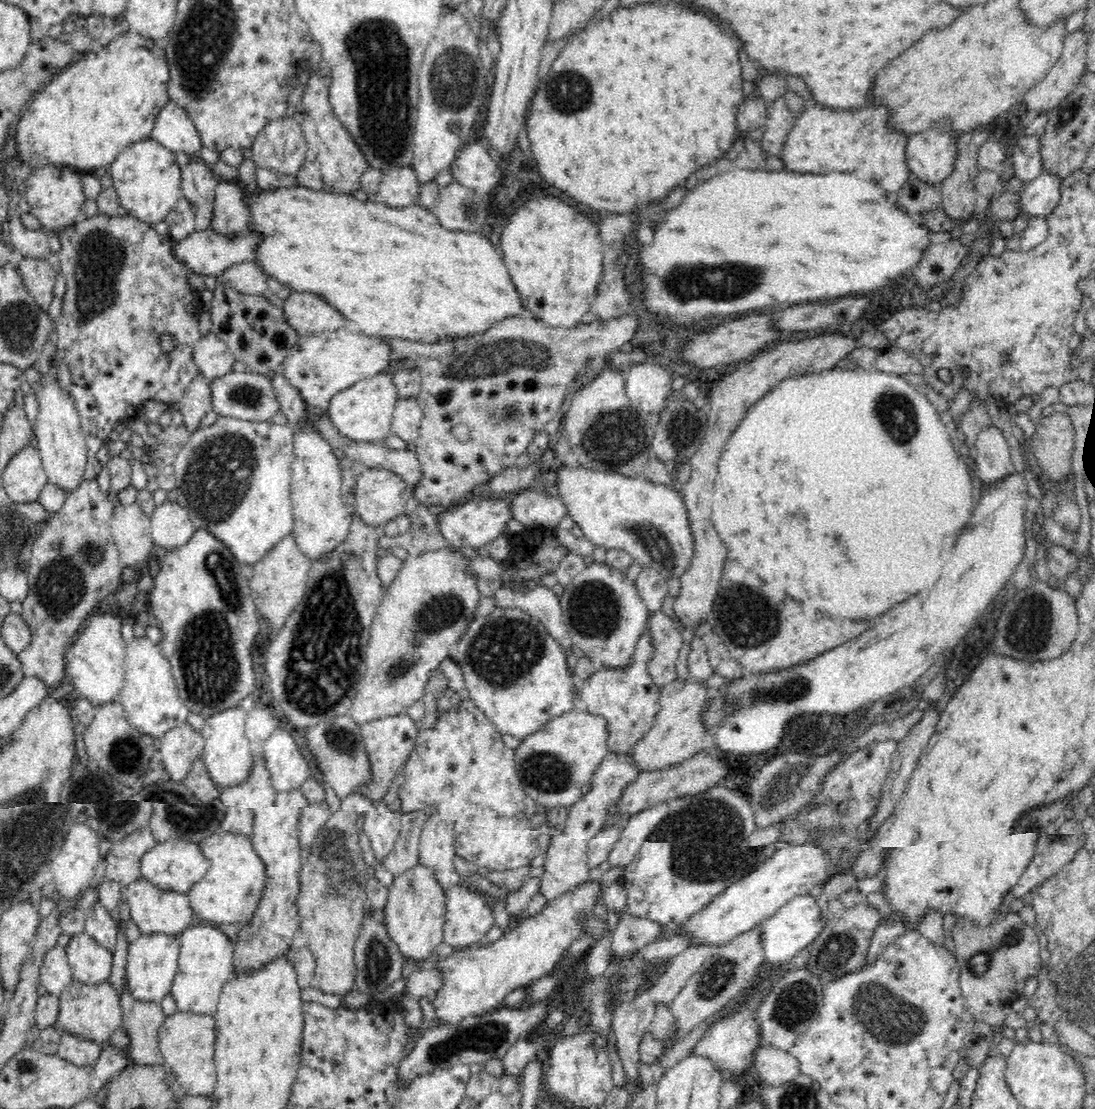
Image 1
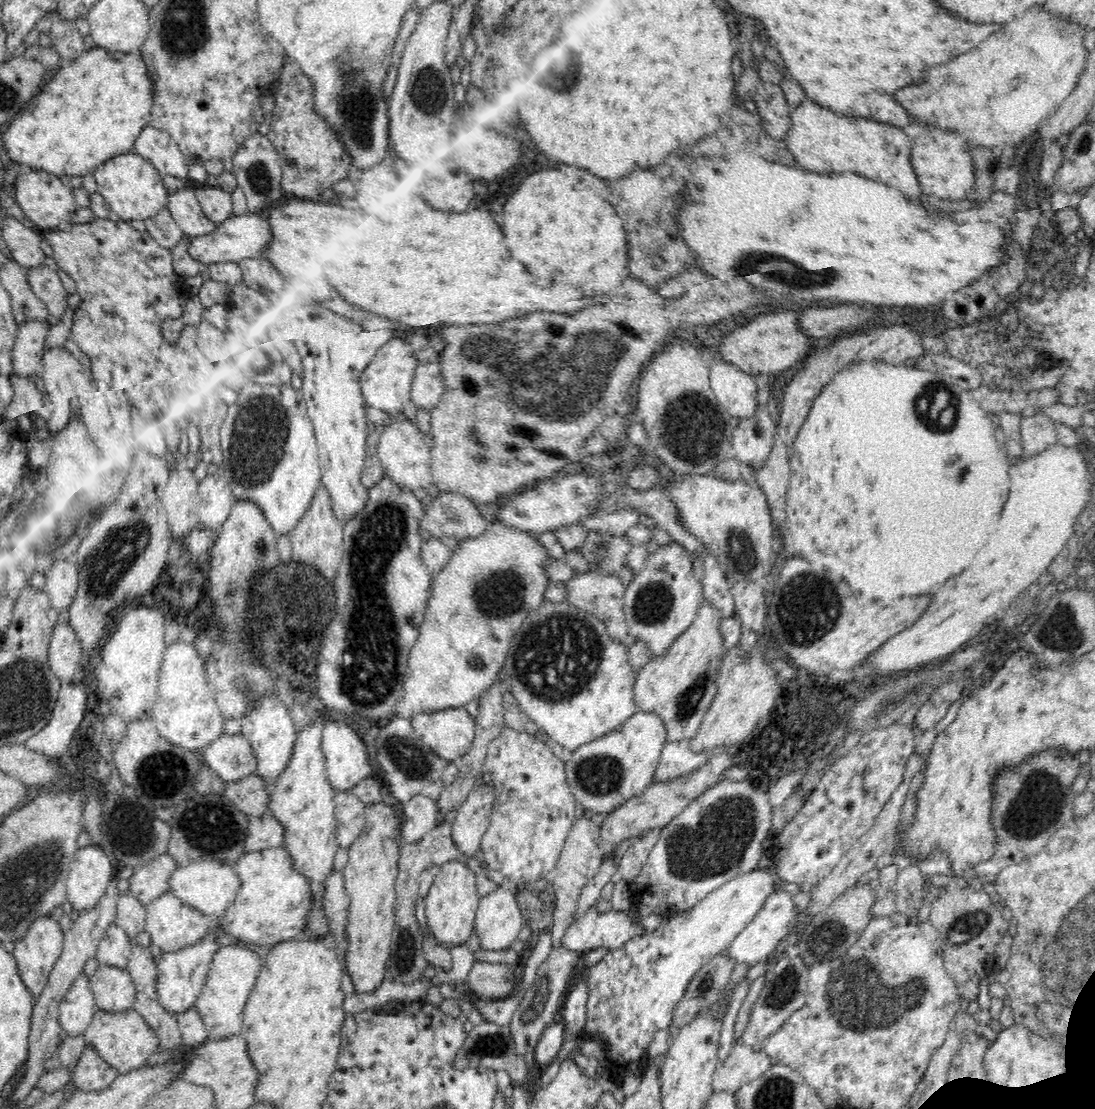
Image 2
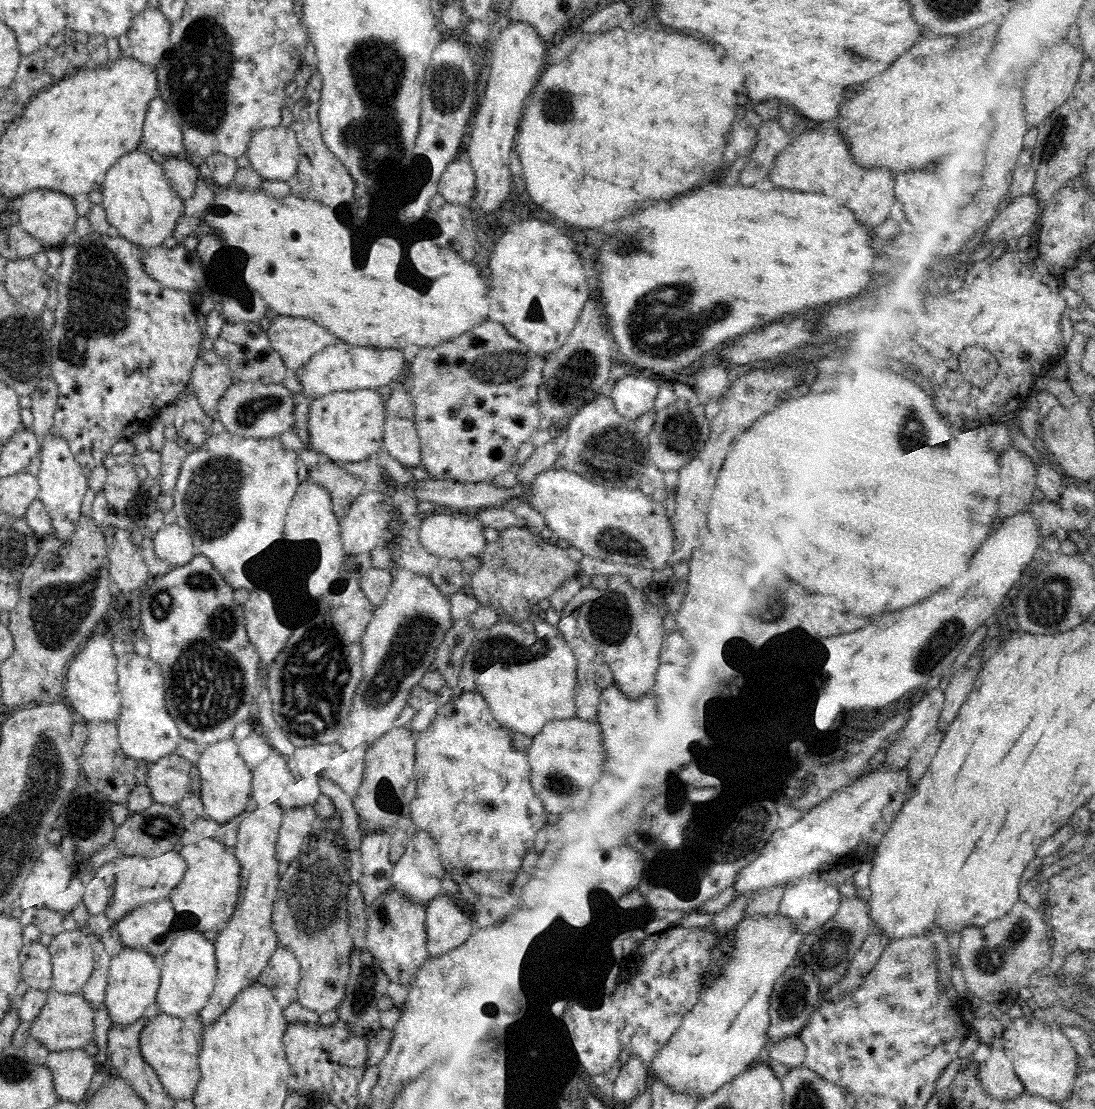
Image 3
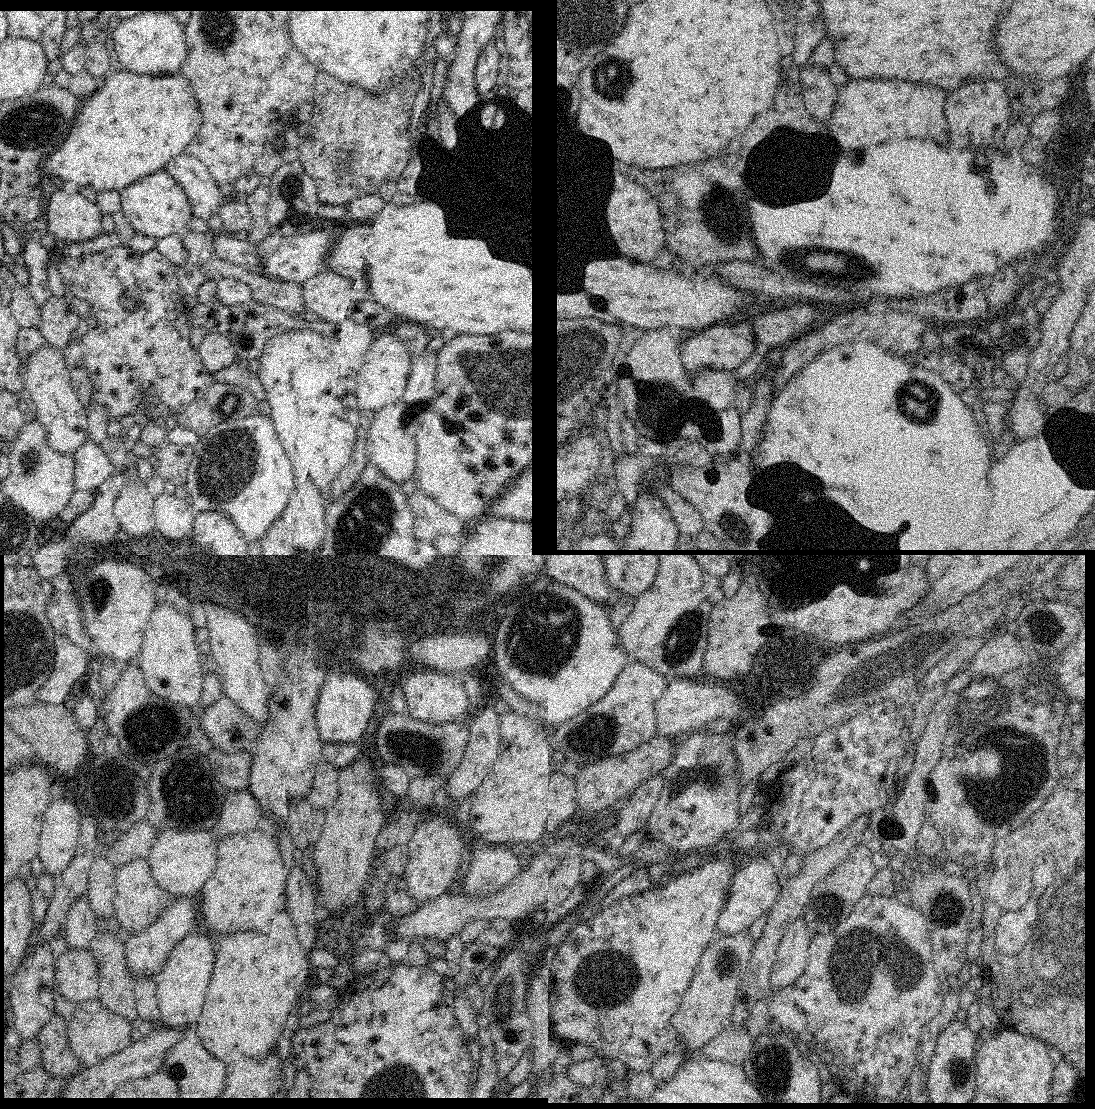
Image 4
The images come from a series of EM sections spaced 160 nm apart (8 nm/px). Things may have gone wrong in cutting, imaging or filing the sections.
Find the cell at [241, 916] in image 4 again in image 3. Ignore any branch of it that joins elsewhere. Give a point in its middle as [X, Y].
[210, 891]

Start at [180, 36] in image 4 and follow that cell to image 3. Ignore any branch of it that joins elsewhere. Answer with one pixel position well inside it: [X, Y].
[149, 33]

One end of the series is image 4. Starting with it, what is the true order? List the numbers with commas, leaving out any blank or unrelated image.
4, 2, 1, 3

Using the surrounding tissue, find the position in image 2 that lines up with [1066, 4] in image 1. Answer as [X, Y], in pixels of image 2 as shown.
[1063, 46]

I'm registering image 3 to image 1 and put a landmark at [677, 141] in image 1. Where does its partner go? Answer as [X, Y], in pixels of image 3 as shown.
[675, 155]

